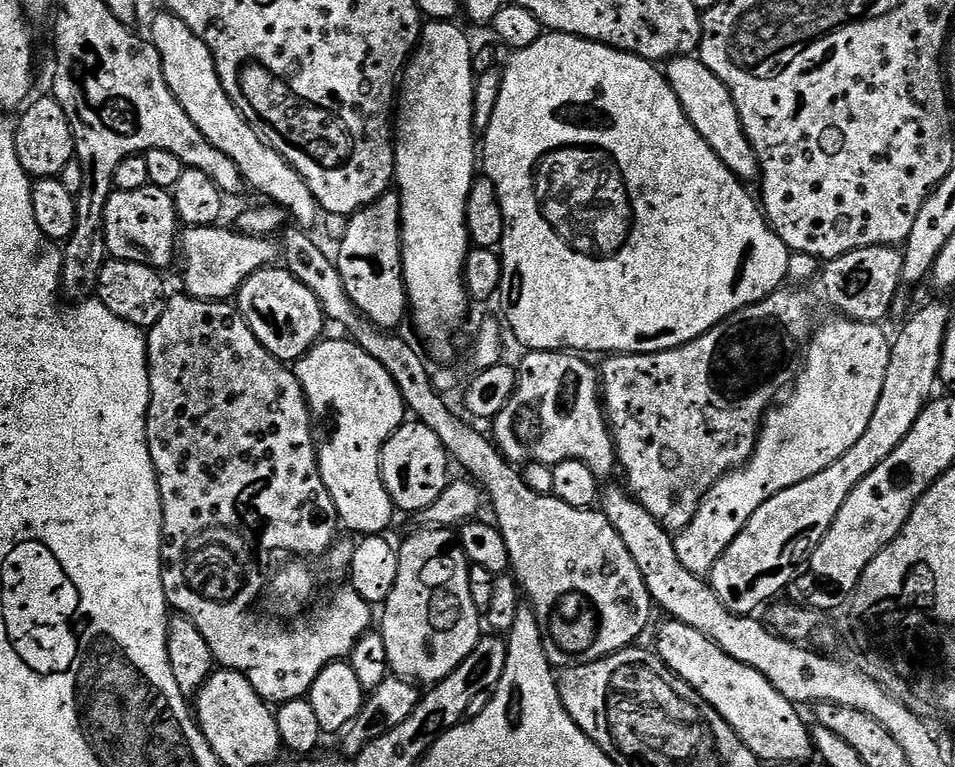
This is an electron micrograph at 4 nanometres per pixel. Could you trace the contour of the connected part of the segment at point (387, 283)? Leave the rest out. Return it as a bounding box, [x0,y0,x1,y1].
[335,191,409,330]

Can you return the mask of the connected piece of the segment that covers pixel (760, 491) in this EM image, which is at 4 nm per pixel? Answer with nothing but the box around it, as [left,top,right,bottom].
[675,318,890,577]

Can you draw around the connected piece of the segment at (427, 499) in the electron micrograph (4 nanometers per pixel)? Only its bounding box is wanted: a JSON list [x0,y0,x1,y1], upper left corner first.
[380,422,450,513]

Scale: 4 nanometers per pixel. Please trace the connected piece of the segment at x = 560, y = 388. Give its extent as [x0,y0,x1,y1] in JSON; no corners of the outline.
[494,350,618,478]

